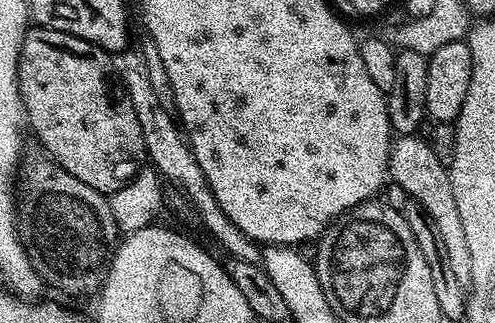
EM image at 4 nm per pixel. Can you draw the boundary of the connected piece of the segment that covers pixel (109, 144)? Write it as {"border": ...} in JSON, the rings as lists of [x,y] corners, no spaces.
{"border":[[[32,25],[24,33],[24,40],[20,43],[20,59],[16,63],[16,80],[24,106],[24,118],[27,126],[32,126],[33,133],[44,142],[51,162],[106,197],[133,180],[146,159],[142,129],[134,109],[124,97],[120,97],[116,107],[112,104],[112,91],[108,88],[108,59],[109,52],[77,35]]]}

